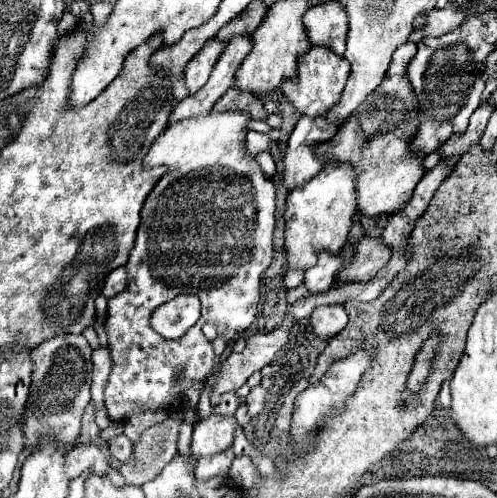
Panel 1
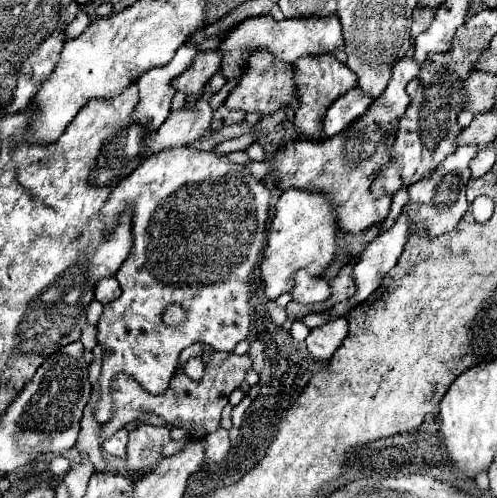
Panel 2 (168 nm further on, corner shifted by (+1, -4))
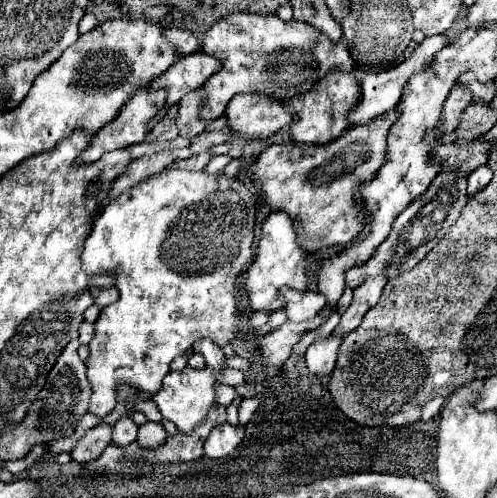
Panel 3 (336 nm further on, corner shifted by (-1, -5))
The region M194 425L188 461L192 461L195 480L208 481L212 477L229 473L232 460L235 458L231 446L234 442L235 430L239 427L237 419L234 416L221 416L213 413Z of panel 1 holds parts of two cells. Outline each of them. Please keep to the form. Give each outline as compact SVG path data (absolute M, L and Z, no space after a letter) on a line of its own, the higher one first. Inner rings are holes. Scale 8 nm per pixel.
M213 413L194 424L188 461L210 456L231 448L235 430L239 427L234 416Z
M229 448L217 454L193 460L192 468L195 473L195 480L208 481L212 477L229 473L232 460L235 458L232 451L232 448Z

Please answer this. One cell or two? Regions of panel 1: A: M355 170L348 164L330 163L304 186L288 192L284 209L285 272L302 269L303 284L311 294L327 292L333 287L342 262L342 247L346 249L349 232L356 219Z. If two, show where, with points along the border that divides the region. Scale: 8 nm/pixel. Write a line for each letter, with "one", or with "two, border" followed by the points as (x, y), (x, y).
A: two, border (341, 253), (330, 253), (323, 250), (317, 255), (316, 262), (305, 270)

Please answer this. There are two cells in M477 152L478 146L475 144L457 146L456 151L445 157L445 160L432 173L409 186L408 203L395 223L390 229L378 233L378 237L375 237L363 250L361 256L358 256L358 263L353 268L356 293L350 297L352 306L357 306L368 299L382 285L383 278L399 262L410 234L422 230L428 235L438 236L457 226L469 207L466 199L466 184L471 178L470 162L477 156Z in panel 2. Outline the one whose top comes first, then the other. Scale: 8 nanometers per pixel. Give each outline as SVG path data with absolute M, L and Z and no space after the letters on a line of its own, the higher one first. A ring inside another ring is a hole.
M475 144L457 146L456 151L445 157L445 160L432 173L409 186L409 200L406 207L411 211L410 234L422 230L428 235L438 236L457 226L469 207L466 199L466 184L471 178L470 162L477 156L477 152L478 146Z
M405 207L392 227L378 233L378 237L358 256L358 263L353 268L356 293L350 297L352 306L357 306L372 296L390 269L397 265L410 236L409 228L412 228L411 211Z

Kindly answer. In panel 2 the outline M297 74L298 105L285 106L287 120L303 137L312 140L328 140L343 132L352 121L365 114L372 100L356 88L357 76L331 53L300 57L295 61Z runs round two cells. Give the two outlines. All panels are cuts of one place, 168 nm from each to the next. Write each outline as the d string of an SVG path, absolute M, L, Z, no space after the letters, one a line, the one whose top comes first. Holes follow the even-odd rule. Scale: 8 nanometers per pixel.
M331 53L300 57L295 61L294 69L297 74L299 101L296 106L285 106L285 115L287 115L287 120L294 124L294 128L302 133L303 137L320 140L322 138L322 122L326 111L331 108L335 100L345 95L347 91L356 88L357 76L347 68L346 63L341 63Z
M357 88L347 91L326 111L322 122L321 139L328 140L328 138L338 135L338 132L343 132L352 121L365 114L371 102L371 98L358 92Z

